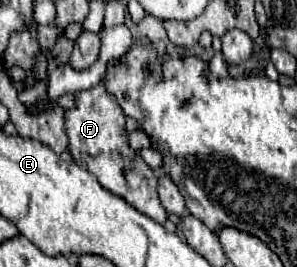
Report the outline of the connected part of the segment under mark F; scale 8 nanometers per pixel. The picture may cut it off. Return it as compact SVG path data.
M99 81L91 89L77 91L75 107L65 109L65 133L69 139L67 151L71 153L73 161L89 169L105 189L117 193L137 211L149 215L163 225L167 221L167 211L157 195L157 177L153 169L141 159L139 151L129 147L125 121L127 117L123 109L119 107L117 99L105 89L103 81Z

